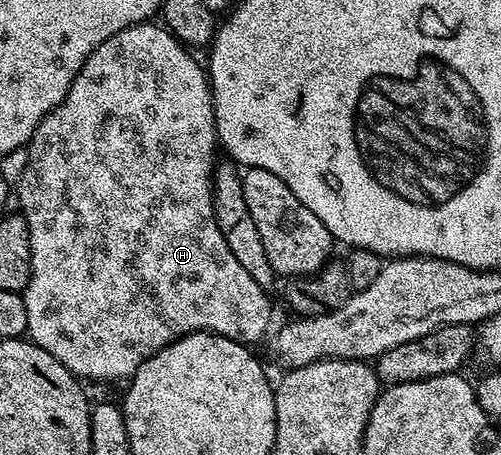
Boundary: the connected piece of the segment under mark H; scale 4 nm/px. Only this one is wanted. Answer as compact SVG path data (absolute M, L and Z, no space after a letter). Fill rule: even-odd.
M155 21L139 22L106 39L88 57L78 76L70 84L62 104L58 104L45 116L34 132L26 149L28 163L18 178L20 183L19 213L23 214L30 232L32 271L28 286L22 291L26 304L27 337L40 346L54 360L58 360L77 379L93 378L96 382L108 382L111 378L131 379L138 367L150 356L177 342L185 334L217 334L235 342L253 344L268 330L272 322L272 306L268 303L269 291L250 280L250 272L238 264L226 236L216 223L212 207L212 171L218 161L218 139L215 125L192 126L192 110L184 106L180 95L180 50L182 43L163 25Z

